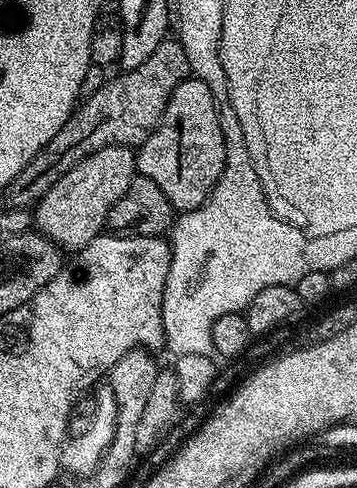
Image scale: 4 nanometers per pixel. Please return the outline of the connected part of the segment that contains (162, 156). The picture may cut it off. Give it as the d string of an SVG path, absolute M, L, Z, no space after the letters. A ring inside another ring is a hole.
M192 77L177 84L161 123L136 148L135 154L138 172L163 189L174 212L199 209L215 189L225 164L225 138L211 89Z

